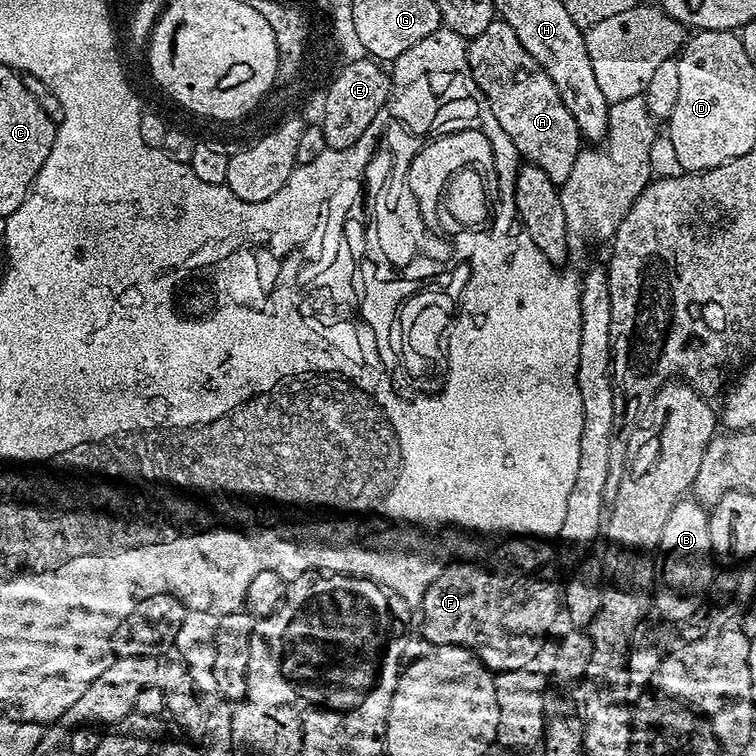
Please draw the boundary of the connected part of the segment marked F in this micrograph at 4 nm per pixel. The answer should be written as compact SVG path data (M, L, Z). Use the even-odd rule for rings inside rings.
M508 538L481 564L453 562L430 582L420 612L419 635L432 646L464 648L474 653L489 672L517 670L531 665L544 644L544 635L556 624L556 615L562 612L562 580L556 577L556 556L551 543L540 538Z

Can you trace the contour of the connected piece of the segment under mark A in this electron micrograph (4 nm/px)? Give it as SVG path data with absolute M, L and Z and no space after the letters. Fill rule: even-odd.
M499 18L486 26L482 34L471 37L466 47L474 82L478 82L490 102L498 126L510 134L510 142L514 142L516 151L527 163L539 166L550 177L550 182L558 186L564 184L566 178L570 178L570 170L574 170L574 162L578 162L582 137L574 114L566 110L566 102L562 102L562 94L558 94L558 86L550 82L550 74L534 62L526 46L518 42L518 34Z

